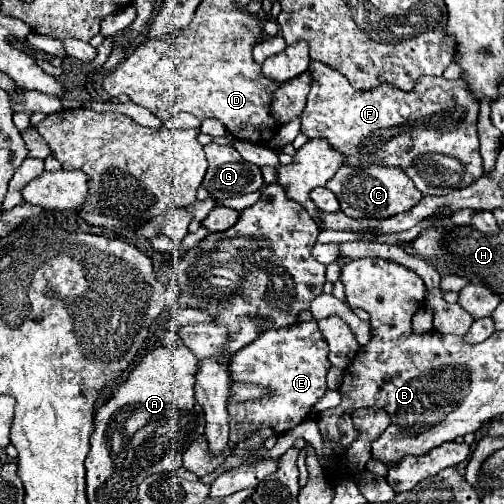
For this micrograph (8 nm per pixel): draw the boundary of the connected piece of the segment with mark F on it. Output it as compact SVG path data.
M312 61L312 87L308 93L308 103L302 117L302 133L310 139L324 137L330 145L338 147L346 153L346 163L350 165L394 165L402 167L406 175L414 181L416 189L422 195L446 195L454 189L464 189L472 185L478 177L482 177L482 157L478 151L478 99L474 93L466 89L466 81L462 79L444 79L444 77L422 77L414 87L424 87L422 91L400 91L390 85L380 85L370 93L356 91L346 77L338 71L328 69L326 65Z

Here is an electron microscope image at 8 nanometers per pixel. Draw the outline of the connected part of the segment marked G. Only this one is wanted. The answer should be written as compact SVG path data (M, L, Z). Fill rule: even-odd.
M210 143L204 151L210 165L202 185L214 199L240 197L262 189L260 167L244 161L234 147Z

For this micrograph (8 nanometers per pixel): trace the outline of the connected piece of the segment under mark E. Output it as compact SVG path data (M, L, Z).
M316 321L298 323L294 329L268 329L258 337L254 343L246 345L238 353L234 353L230 363L230 377L244 383L258 383L270 389L270 397L262 401L248 401L248 403L228 403L230 413L230 443L228 449L220 455L210 455L206 439L194 441L184 453L184 467L198 477L212 473L218 465L226 461L230 455L244 455L248 451L262 449L264 439L270 435L280 435L296 425L300 425L310 409L324 397L328 391L326 387L326 373L332 367L328 361L328 347L326 341L316 325Z

